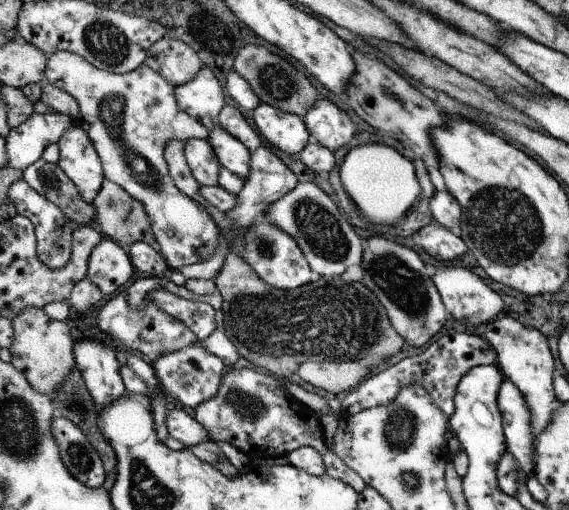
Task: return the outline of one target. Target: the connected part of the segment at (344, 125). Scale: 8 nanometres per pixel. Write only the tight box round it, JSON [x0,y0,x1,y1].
[302,98,357,153]

